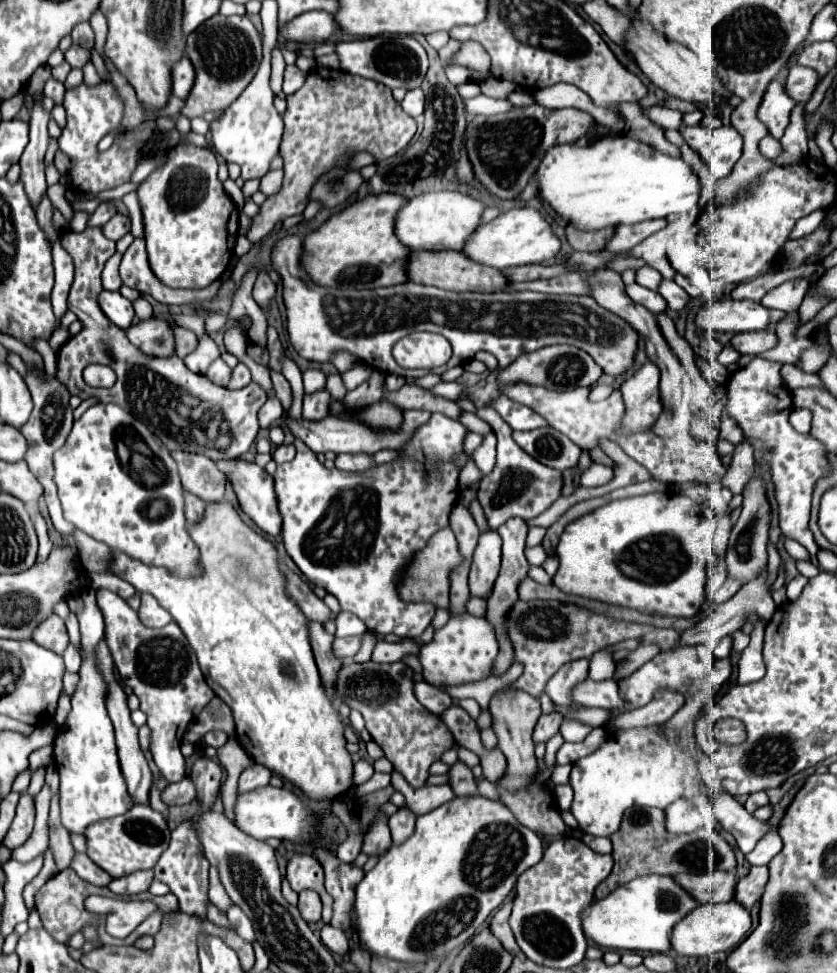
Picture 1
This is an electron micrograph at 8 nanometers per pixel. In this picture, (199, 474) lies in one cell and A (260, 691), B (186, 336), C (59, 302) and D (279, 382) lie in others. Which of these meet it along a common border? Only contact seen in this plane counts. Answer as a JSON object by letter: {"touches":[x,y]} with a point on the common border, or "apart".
{"A":{"touches":[214,501]},"B":"apart","C":"apart","D":"apart"}

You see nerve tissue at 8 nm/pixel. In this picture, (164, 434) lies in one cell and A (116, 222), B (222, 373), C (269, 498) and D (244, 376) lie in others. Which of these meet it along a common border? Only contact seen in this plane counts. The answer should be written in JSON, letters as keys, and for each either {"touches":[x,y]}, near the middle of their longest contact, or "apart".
{"A":{"touches":[106,236]},"B":{"touches":[214,383]},"C":{"touches":[228,459]},"D":{"touches":[239,388]}}

